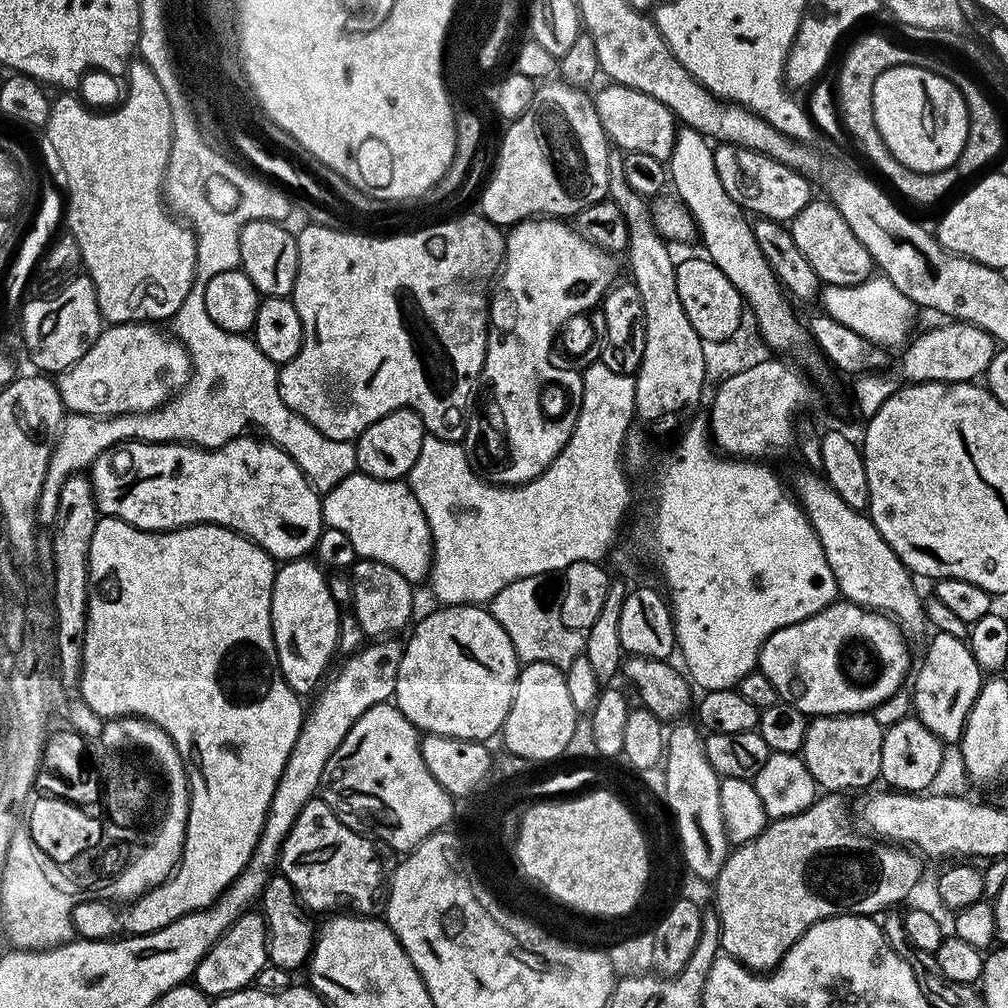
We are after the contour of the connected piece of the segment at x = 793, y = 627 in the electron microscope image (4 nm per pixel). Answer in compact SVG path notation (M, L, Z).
M833 602L818 614L786 626L762 647L758 670L770 678L781 701L798 706L805 716L871 713L901 691L908 672L908 644L895 620L847 602Z

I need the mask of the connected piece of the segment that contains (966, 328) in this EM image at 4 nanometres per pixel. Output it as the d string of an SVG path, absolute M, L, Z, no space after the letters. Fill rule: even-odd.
M950 320L942 326L920 333L905 347L900 372L907 383L969 383L987 371L996 342L992 336L974 324Z

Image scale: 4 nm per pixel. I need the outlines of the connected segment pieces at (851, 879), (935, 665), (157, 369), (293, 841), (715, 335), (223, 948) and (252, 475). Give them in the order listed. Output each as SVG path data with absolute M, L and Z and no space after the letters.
M840 794L821 795L806 810L790 818L771 821L750 842L729 851L714 881L714 911L720 917L721 949L745 968L757 974L767 973L780 963L800 935L820 920L829 920L831 916L876 918L915 890L920 880L921 857L904 846L886 842L873 845L852 832L847 825L848 808L844 800Z
M937 631L924 652L924 661L910 686L911 707L915 719L921 720L945 745L955 745L963 734L967 715L978 698L982 669L965 641L953 634Z
M140 321L138 323L122 323L107 325L102 328L99 334L99 338L95 340L94 344L74 364L74 366L67 368L64 372L57 375L56 388L59 391L59 396L62 398L62 402L67 411L75 414L90 415L92 417L111 417L129 414L143 414L145 412L151 412L159 409L161 405L169 399L169 396L173 393L173 390L179 389L181 386L188 383L193 371L192 371L192 360L189 358L188 353L183 344L175 338L169 338L163 336L160 332L155 332L153 325L149 321Z
M313 798L310 802L306 802L306 806L302 806L302 814L298 814L294 826L290 826L290 834L286 834L286 842L280 851L278 872L290 881L299 903L309 913L372 916L379 904L381 907L382 889L386 884L386 868L384 872L379 858L376 857L375 847L377 848L377 845L365 833L350 830L350 826L342 823L334 814L334 810L326 806L324 800Z
M708 258L680 260L676 265L676 274L679 301L701 339L717 341L730 338L734 330L738 330L746 304L726 274Z
M249 910L232 923L218 938L216 945L198 962L194 983L210 998L225 996L243 988L251 988L257 983L260 971L269 967L268 928L259 911Z
M238 435L216 449L199 448L179 441L150 443L130 440L115 444L90 465L88 479L97 513L118 517L147 532L172 531L192 524L222 525L249 538L278 562L291 562L311 555L325 527L323 499L285 451L272 441L248 435Z

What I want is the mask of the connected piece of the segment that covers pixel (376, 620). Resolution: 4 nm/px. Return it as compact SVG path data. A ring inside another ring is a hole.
M360 558L350 568L350 579L352 584L350 612L355 616L358 626L362 626L365 637L392 638L395 637L392 636L395 632L402 631L404 627L407 629L413 623L412 590L414 590L414 584L403 577L394 566Z

